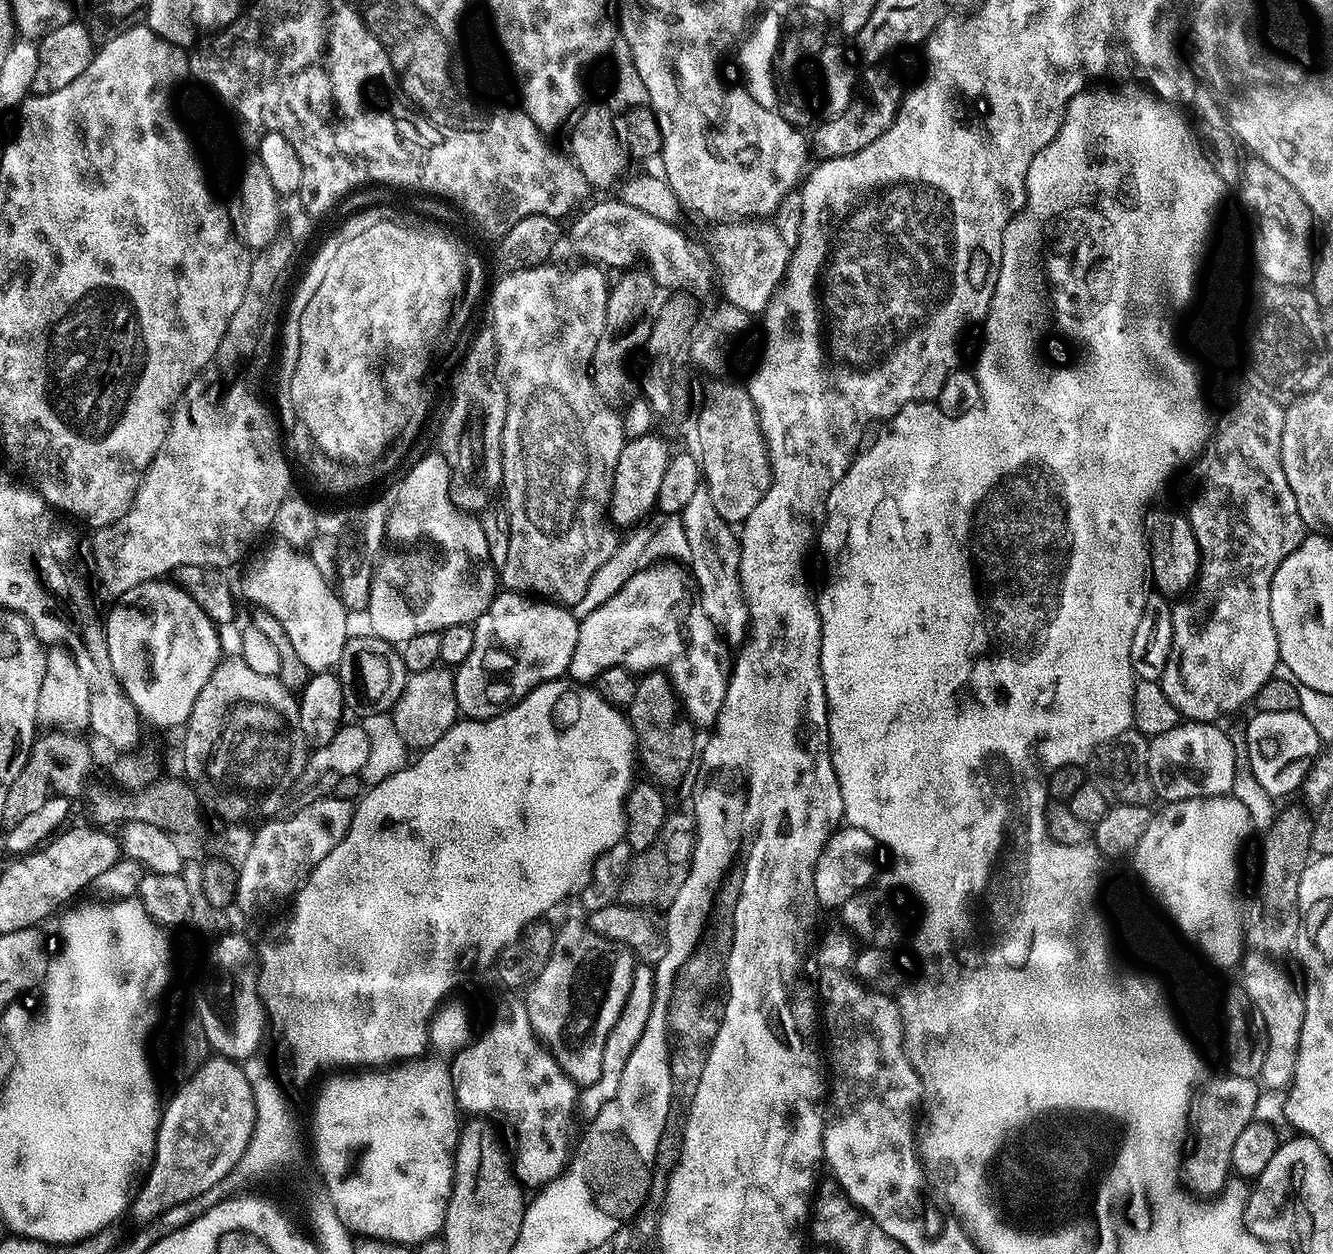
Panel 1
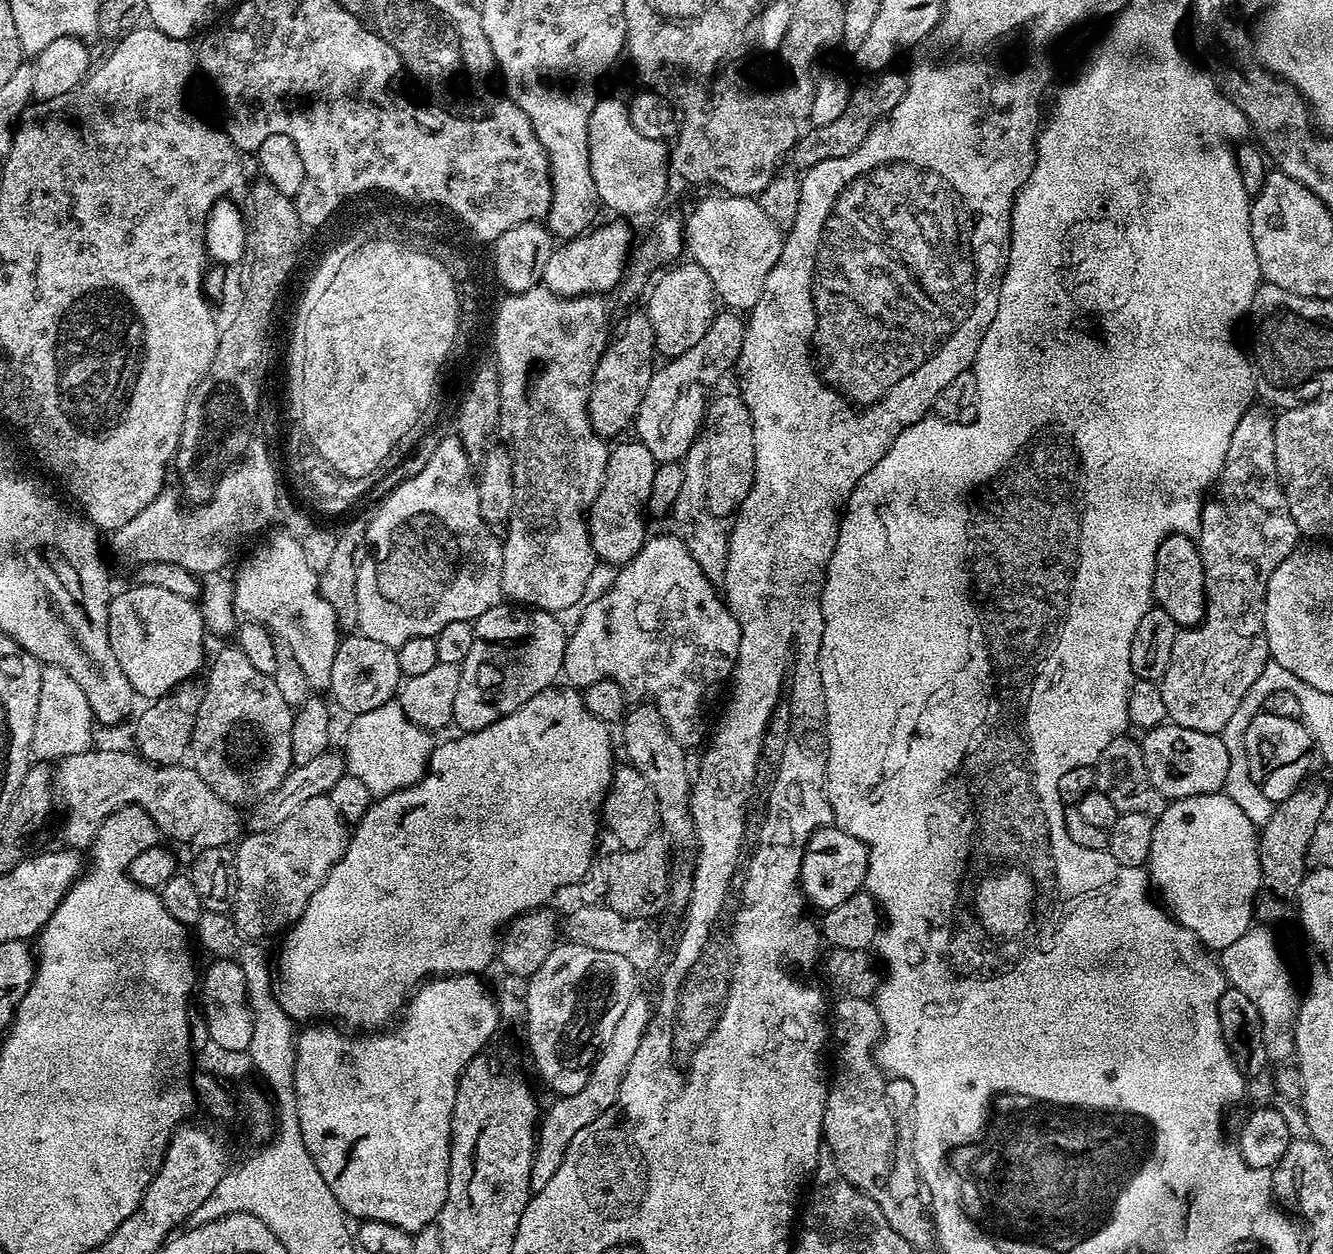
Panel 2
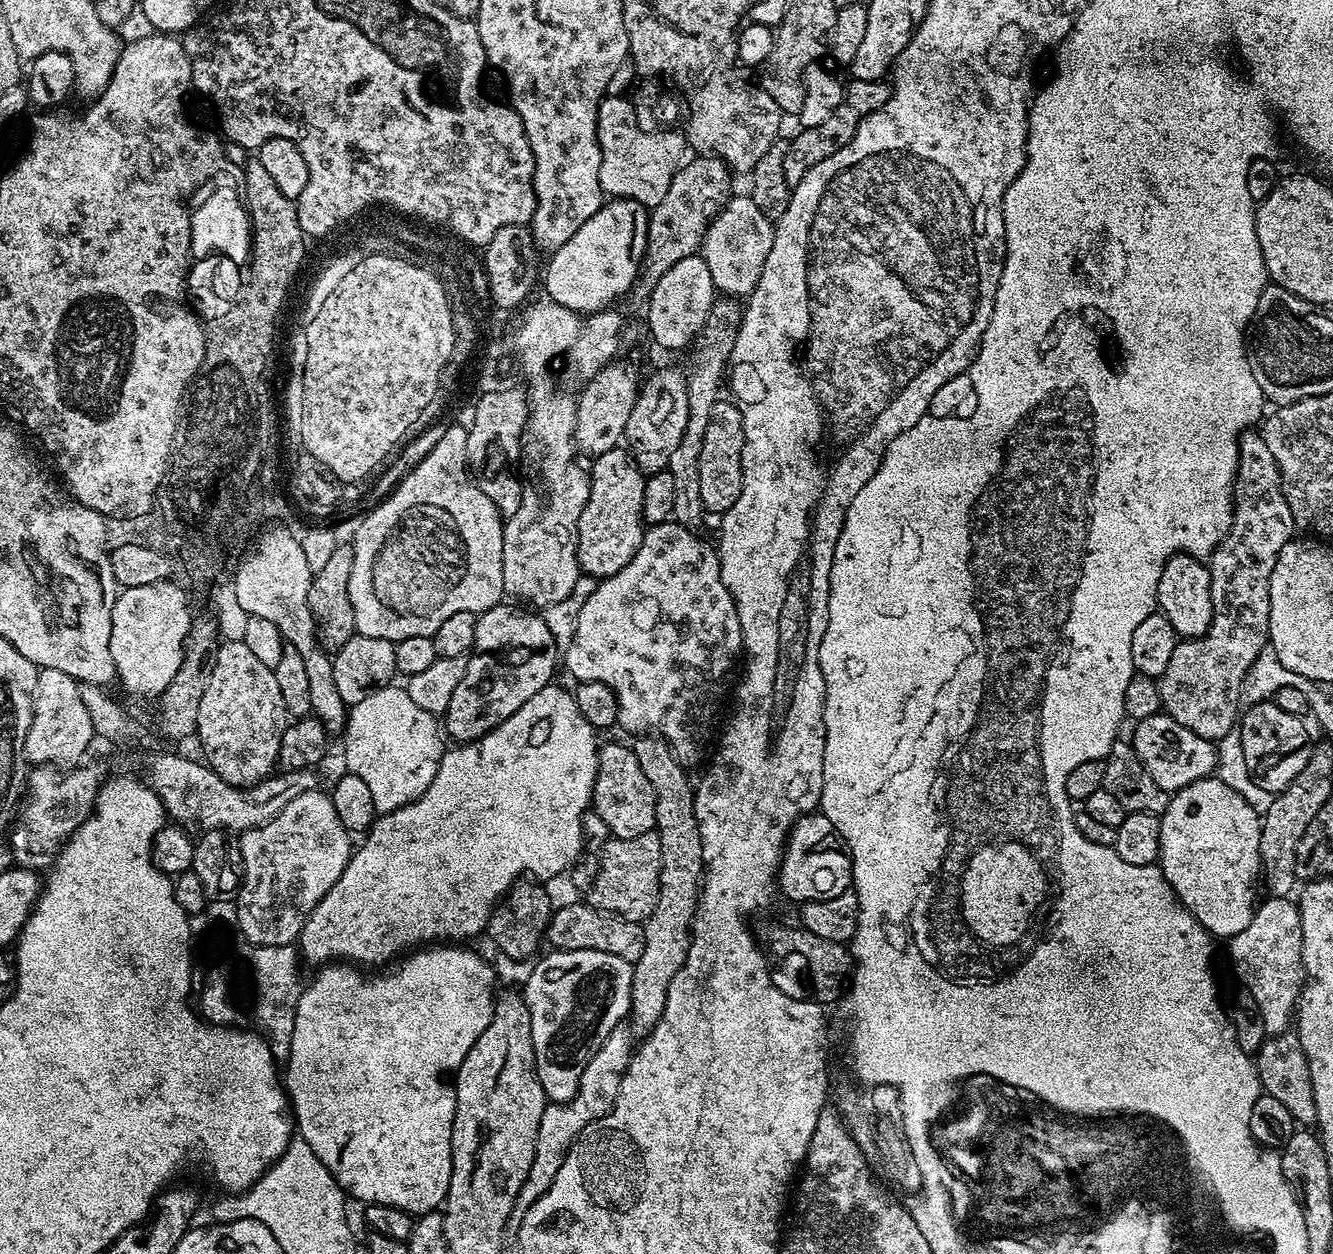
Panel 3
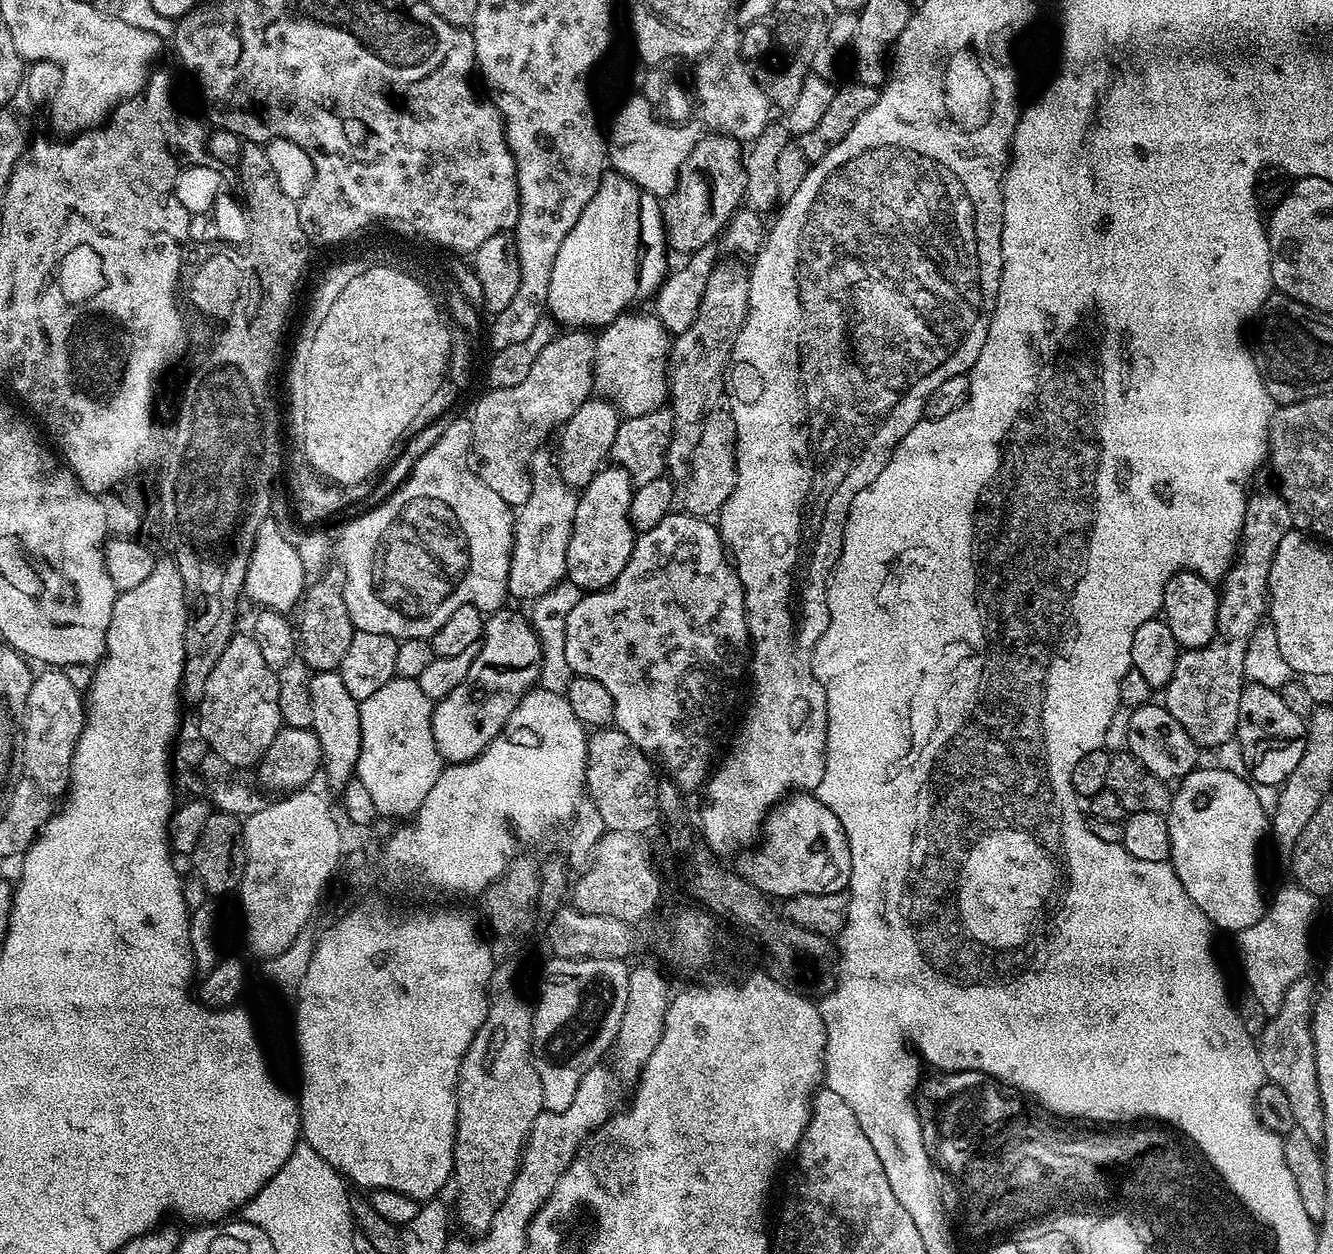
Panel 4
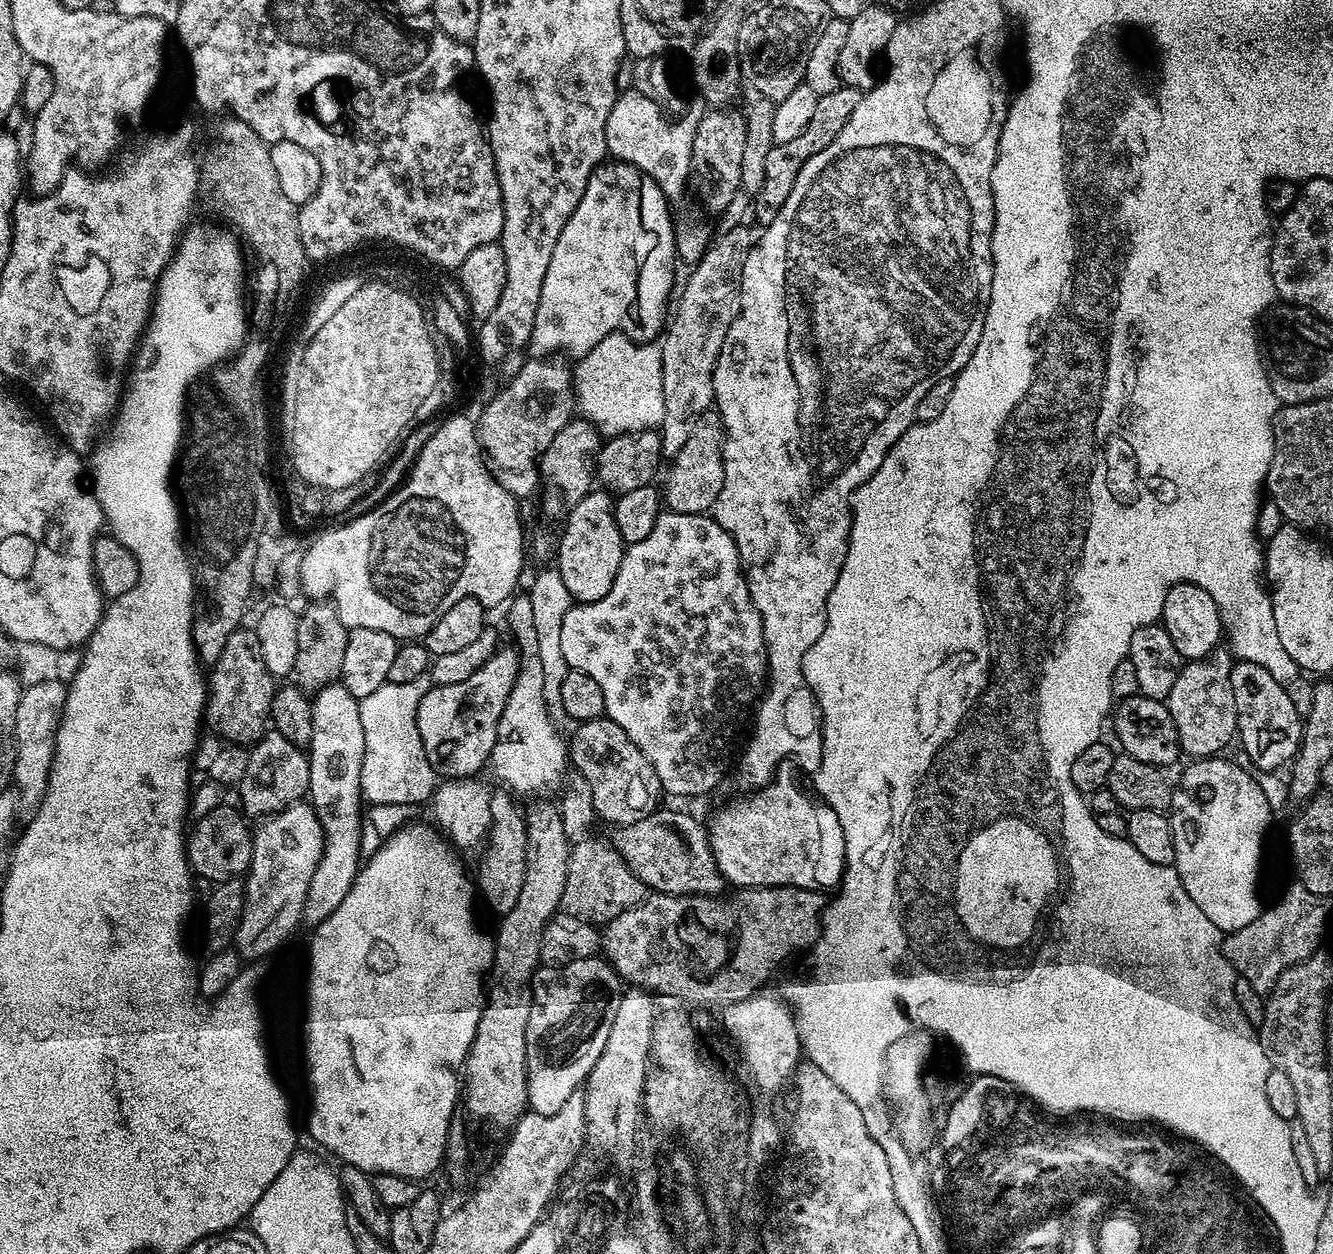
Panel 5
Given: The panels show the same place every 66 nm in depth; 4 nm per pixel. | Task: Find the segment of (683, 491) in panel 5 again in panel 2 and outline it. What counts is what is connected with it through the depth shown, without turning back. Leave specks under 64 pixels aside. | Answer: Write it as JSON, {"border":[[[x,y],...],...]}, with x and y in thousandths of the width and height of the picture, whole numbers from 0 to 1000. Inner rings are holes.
{"border":[[[554,315],[540,316],[530,323],[530,350],[531,352],[531,403],[536,411],[548,412],[563,394],[567,380],[566,372],[566,343],[563,327]]]}

